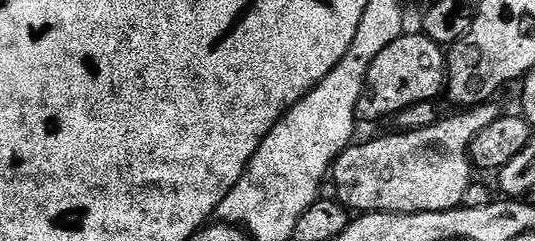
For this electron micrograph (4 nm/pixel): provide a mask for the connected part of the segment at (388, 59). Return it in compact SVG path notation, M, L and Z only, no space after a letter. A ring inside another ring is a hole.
M406 32L399 40L387 44L367 68L367 80L357 101L357 116L362 123L381 122L402 114L415 104L433 102L442 97L447 86L449 64L446 47L431 40L424 32Z

